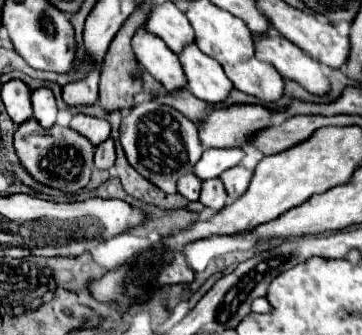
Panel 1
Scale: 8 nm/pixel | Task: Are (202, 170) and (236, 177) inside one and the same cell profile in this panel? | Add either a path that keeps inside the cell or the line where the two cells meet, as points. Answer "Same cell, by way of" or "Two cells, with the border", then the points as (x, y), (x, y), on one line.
Two cells, with the border (219, 178), (219, 176), (221, 176), (221, 174), (225, 172), (225, 170), (240, 165)

